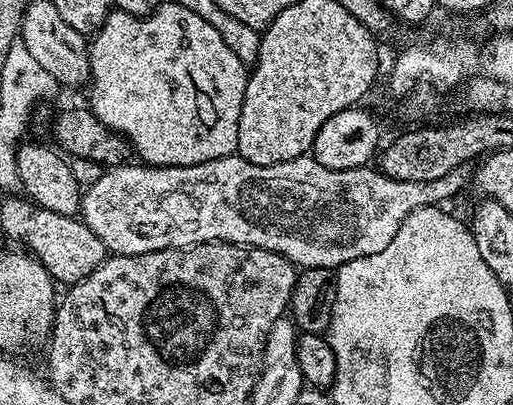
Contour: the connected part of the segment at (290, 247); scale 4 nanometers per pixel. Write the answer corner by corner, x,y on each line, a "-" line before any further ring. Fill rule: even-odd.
231,153
225,158
200,162
194,166
155,166
124,164
106,169
95,184
81,195
80,221
114,255
142,254
156,250
180,250
203,242
230,242
236,246
258,246
288,258
301,268
336,268
375,252
383,252
412,210
424,206
440,207
465,185
470,185
475,170
466,164
451,168
447,176
426,182
399,182
369,166
354,170
323,168
311,156
302,156
270,166
256,166

